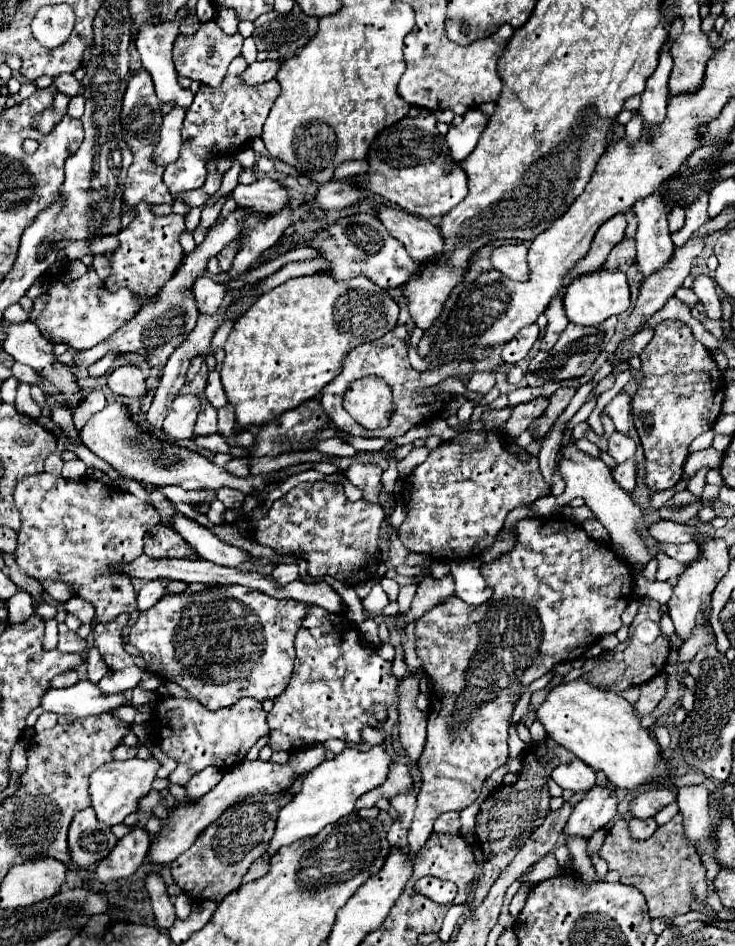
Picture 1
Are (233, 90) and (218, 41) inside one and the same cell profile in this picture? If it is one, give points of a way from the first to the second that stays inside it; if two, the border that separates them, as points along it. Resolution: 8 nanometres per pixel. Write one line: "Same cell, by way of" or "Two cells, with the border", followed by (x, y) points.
Two cells, with the border (202, 85), (211, 86), (212, 88), (219, 88), (220, 84), (222, 84), (223, 79), (225, 78), (229, 65), (238, 56), (241, 55)

